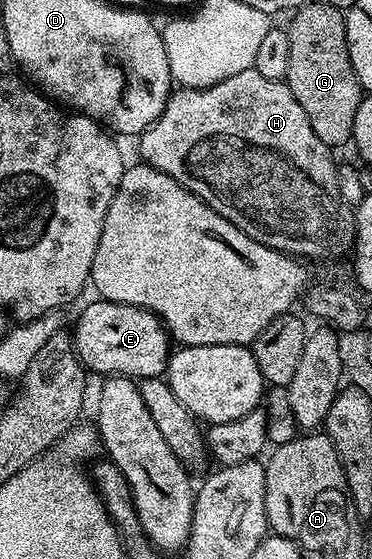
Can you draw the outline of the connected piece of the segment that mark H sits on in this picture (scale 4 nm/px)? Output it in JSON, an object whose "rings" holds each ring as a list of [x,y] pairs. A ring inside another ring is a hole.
{"rings":[[[253,68],[213,86],[173,89],[165,110],[138,141],[147,165],[178,180],[246,236],[301,260],[336,258],[353,249],[356,219],[353,207],[346,205],[338,192],[337,159],[332,159],[330,147],[314,136],[310,119],[302,112],[302,104],[294,100],[287,81],[266,80]]]}

